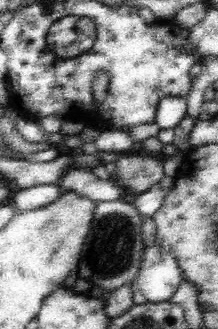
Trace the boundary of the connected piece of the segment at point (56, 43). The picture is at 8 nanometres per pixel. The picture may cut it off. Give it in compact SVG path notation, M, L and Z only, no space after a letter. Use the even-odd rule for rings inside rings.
M65 16L55 21L48 29L48 49L56 54L56 59L72 59L89 50L96 39L96 26L93 20L86 16Z

